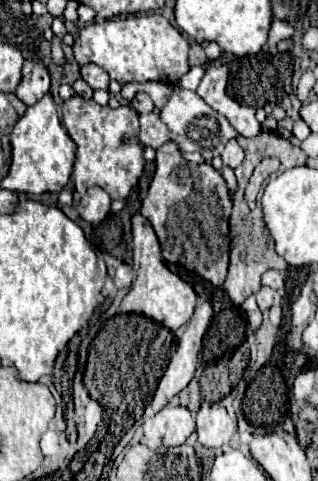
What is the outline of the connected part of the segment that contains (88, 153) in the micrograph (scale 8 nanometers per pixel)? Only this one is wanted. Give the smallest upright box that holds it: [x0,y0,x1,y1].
[62,94,144,200]

